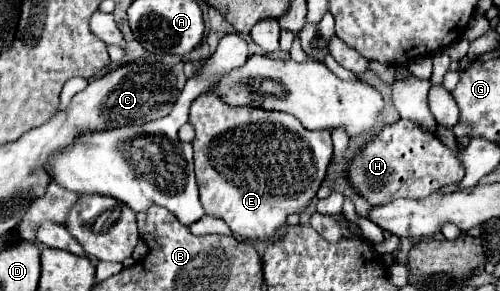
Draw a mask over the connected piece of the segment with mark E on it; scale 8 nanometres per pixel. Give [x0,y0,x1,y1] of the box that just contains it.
[190,93,332,239]

